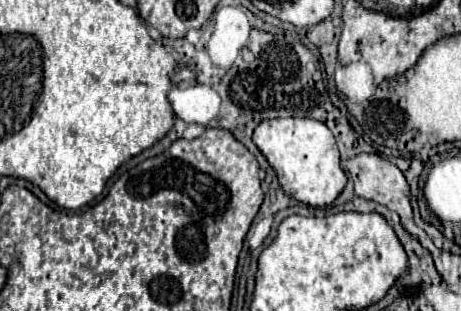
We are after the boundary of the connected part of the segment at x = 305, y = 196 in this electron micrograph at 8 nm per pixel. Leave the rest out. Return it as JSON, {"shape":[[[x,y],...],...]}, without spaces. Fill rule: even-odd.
{"shape":[[[274,118],[262,120],[252,136],[258,150],[274,168],[282,190],[302,204],[330,206],[346,186],[346,174],[340,168],[340,154],[330,130],[312,118]]]}

